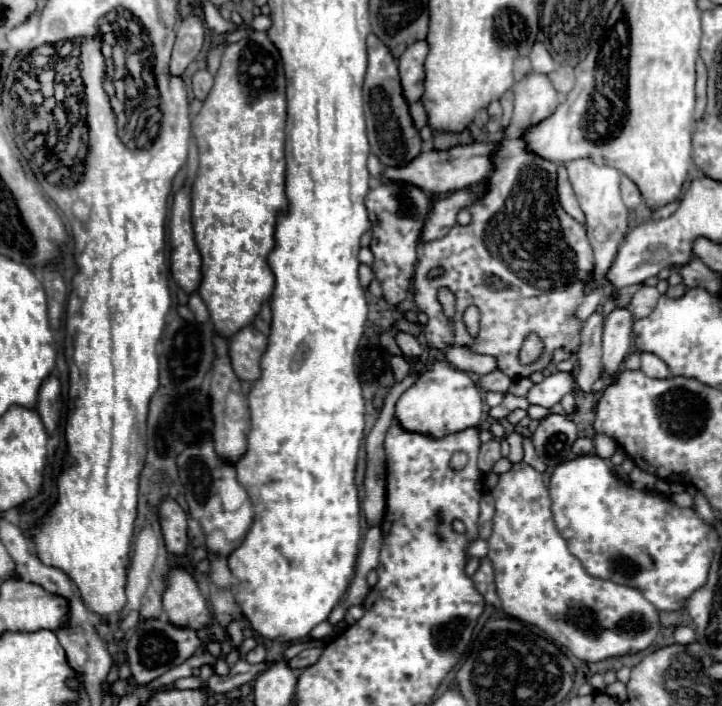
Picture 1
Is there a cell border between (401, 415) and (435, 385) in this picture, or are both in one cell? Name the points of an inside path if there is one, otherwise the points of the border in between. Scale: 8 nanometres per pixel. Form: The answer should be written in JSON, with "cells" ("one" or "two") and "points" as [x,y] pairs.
{"cells":"one","points":[[420,404]]}

